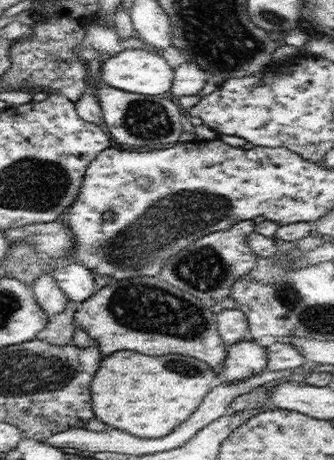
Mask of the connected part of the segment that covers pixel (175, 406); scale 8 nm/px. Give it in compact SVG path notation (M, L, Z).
M115 352L101 362L93 382L93 412L105 424L140 438L168 436L193 415L217 377L202 360L185 354L145 356L139 352Z

